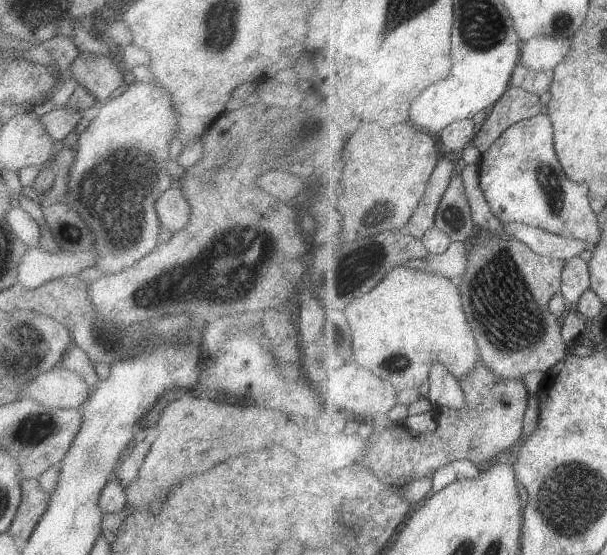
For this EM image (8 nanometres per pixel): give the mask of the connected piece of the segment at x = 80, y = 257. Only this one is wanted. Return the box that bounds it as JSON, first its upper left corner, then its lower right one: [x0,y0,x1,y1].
[16,246,95,288]

